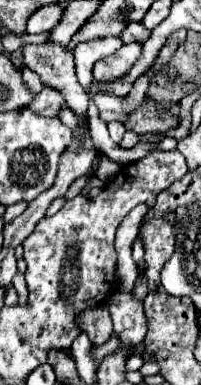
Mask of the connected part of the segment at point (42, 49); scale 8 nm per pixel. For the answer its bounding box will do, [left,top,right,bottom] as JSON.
[23,44,89,120]

